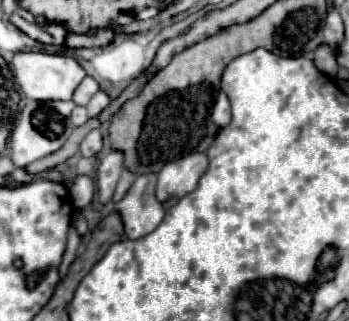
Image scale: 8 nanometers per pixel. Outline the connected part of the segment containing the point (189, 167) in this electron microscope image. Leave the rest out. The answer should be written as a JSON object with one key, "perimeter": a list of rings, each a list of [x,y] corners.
{"perimeter":[[[190,153],[174,163],[166,163],[166,167],[158,173],[156,197],[158,201],[168,201],[170,197],[184,197],[192,193],[200,181],[200,177],[208,169],[206,153]]]}

